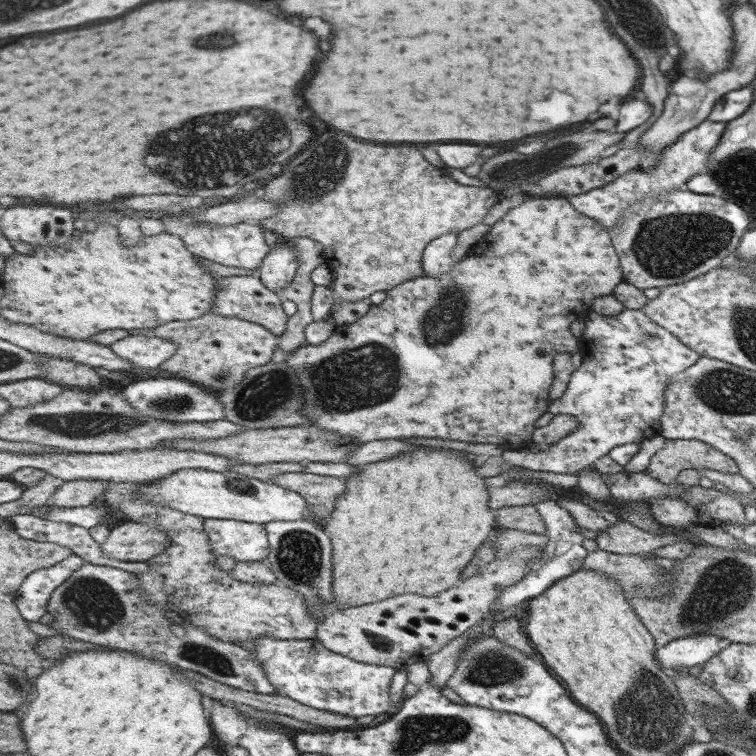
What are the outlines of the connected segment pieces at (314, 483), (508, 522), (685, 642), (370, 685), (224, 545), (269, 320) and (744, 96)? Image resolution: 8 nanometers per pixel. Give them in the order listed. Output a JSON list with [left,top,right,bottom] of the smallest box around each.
[[271,472,345,520],[493,505,544,534],[657,635,730,672],[252,636,395,719],[204,518,272,562],[211,275,289,337],[707,85,753,122]]

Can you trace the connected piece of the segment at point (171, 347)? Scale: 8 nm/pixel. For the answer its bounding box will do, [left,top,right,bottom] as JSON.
[110,333,177,374]

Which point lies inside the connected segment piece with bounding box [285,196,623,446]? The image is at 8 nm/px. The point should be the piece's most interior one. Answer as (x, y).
(511, 306)

